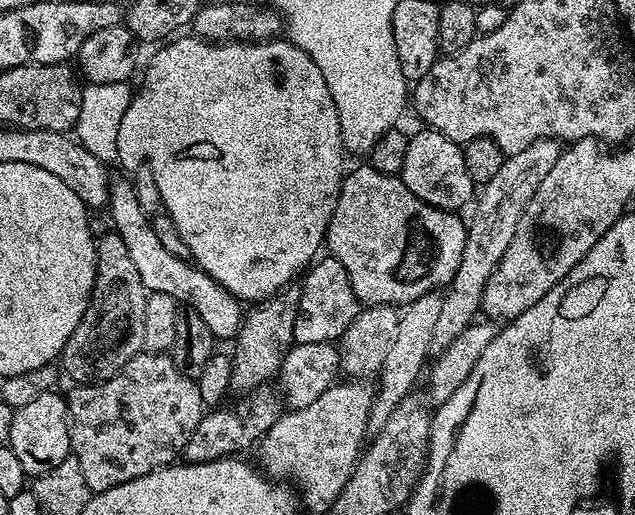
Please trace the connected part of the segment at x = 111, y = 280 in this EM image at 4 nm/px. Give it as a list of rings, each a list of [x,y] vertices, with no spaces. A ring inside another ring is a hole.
[[[115,231],[107,232],[101,237],[99,234],[96,241],[96,278],[92,296],[62,354],[62,369],[69,382],[81,385],[93,385],[118,375],[118,371],[122,371],[122,367],[126,367],[126,363],[130,363],[144,347],[142,334],[149,292],[126,252],[126,243],[122,243]]]

